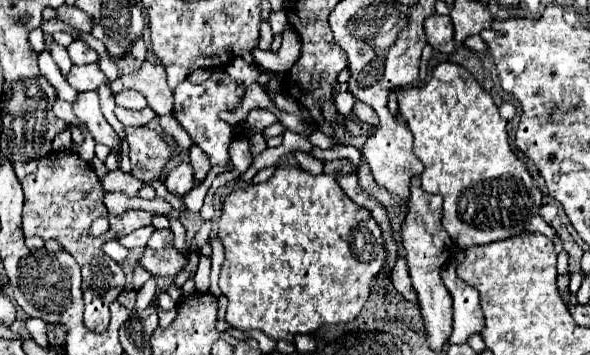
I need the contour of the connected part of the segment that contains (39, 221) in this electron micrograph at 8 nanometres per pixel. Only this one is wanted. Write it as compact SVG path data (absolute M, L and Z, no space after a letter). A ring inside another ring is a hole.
M50 152L38 162L38 170L30 176L20 180L22 192L26 198L24 204L24 236L40 236L44 240L58 240L64 250L68 250L76 262L82 268L82 292L84 292L84 324L86 328L92 328L92 332L104 332L104 328L110 322L110 304L120 296L124 290L124 272L120 264L110 260L102 252L102 244L112 238L122 238L136 228L152 226L152 214L150 212L128 212L124 216L104 216L106 206L102 202L104 190L102 184L94 172L94 168L84 162L74 152ZM96 218L108 218L108 232L102 236L90 234L90 224Z

